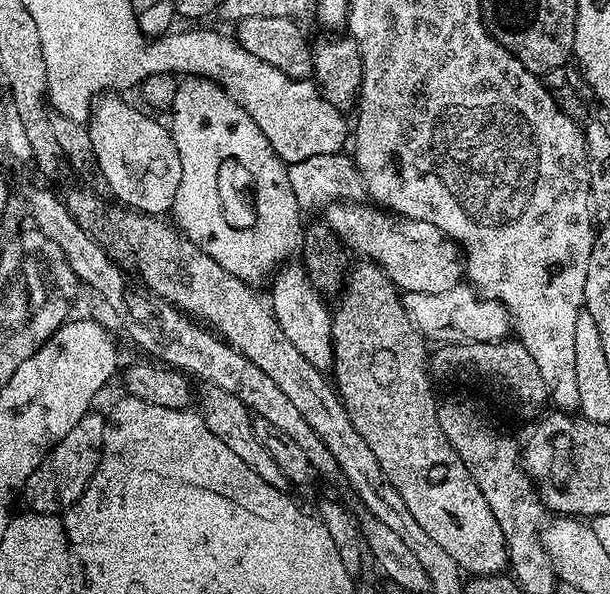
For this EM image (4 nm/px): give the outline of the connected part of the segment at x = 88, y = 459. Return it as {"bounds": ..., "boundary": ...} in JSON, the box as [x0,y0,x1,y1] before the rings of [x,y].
{"bounds":[23,412,106,514],"boundary":[[[90,412],[53,445],[53,449],[45,455],[44,460],[31,472],[23,487],[23,502],[35,514],[64,514],[83,496],[87,484],[95,476],[97,465],[101,459],[103,448],[103,432],[105,431],[106,415]]]}

